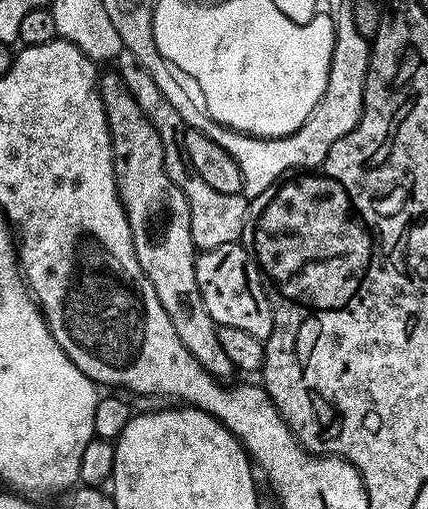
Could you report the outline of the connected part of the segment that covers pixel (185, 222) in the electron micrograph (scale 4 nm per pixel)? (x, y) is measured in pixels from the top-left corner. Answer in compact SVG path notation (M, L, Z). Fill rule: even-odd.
M117 71L101 73L100 91L112 138L118 197L122 199L126 211L136 258L148 282L152 282L156 298L160 298L160 306L164 306L168 318L172 318L172 326L176 326L180 342L188 346L192 358L196 358L196 362L200 362L200 366L213 376L233 377L230 375L235 375L236 369L220 347L218 325L214 323L212 314L208 314L208 306L204 306L204 298L196 282L196 249L188 198L166 173L160 134L156 134L156 126L148 122Z

